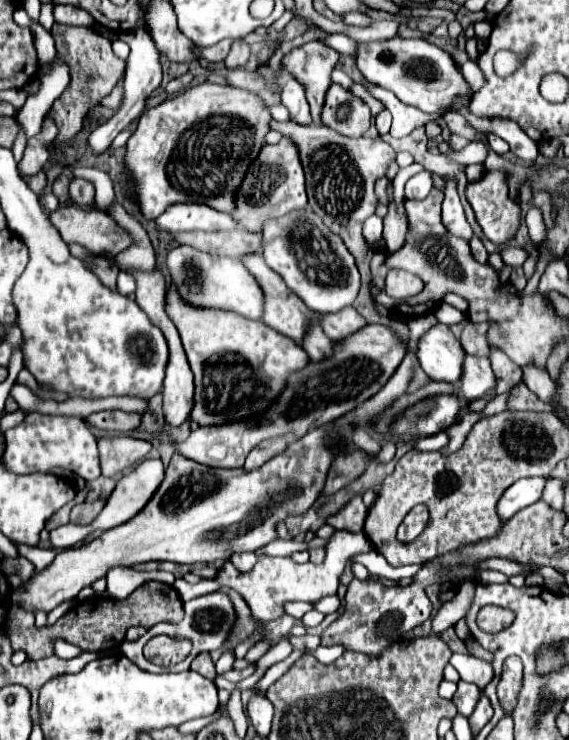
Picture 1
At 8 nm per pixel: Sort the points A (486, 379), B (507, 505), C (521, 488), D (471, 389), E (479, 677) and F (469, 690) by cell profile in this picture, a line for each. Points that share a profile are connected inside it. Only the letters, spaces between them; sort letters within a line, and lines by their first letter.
A D
B C
E
F

